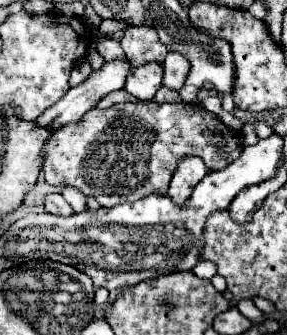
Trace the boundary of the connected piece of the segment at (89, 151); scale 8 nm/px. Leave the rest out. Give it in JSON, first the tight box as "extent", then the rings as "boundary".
{"extent":[43,102,243,208],"boundary":[[[149,102],[149,104],[115,104],[107,110],[101,110],[101,108],[91,108],[79,122],[71,124],[71,126],[63,126],[61,130],[57,130],[57,134],[51,134],[49,140],[43,144],[43,174],[45,174],[45,180],[53,186],[65,186],[65,184],[71,184],[75,188],[79,188],[85,196],[95,196],[97,202],[105,208],[111,208],[111,206],[117,206],[121,202],[127,202],[127,200],[139,200],[139,198],[145,198],[153,192],[165,192],[169,190],[169,184],[173,176],[173,170],[175,170],[175,164],[177,164],[177,158],[181,158],[183,154],[187,152],[207,152],[207,168],[209,170],[221,170],[225,166],[229,166],[229,162],[233,162],[239,154],[241,154],[243,146],[239,142],[239,138],[235,136],[235,132],[231,128],[227,128],[221,120],[213,118],[211,114],[203,112],[203,110],[193,110],[189,106],[183,106],[183,104],[155,104],[155,102]]]}

